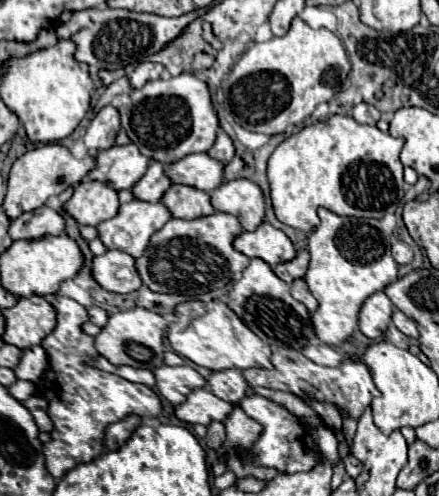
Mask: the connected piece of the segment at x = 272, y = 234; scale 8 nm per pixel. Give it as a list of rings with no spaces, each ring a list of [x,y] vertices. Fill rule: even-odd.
[[[262,222],[254,232],[242,232],[236,236],[234,248],[248,258],[262,258],[270,268],[292,260],[296,254],[290,238],[268,222]]]

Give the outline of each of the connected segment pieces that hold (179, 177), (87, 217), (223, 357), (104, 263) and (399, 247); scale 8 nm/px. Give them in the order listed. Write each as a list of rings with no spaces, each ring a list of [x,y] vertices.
[[[188,154],[168,166],[164,166],[164,174],[174,184],[192,186],[204,192],[212,192],[222,184],[222,164],[212,160],[208,154]]]
[[[84,180],[74,186],[72,198],[64,204],[64,210],[80,226],[98,226],[118,212],[118,192],[102,182]]]
[[[224,302],[180,304],[180,308],[176,308],[176,316],[178,320],[168,328],[170,346],[176,354],[192,360],[194,364],[210,370],[274,368],[270,362],[270,346],[266,346]]]
[[[108,250],[92,258],[92,276],[106,290],[114,294],[130,294],[142,286],[134,268],[134,258],[120,250]]]
[[[398,240],[394,246],[392,246],[392,256],[398,264],[410,264],[412,262],[412,250],[406,242]]]

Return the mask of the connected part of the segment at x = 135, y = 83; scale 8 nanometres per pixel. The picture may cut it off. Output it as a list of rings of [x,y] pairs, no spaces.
[[[142,62],[142,64],[138,64],[136,70],[130,74],[132,88],[142,88],[146,82],[160,78],[162,70],[164,70],[164,66],[156,64],[156,62]]]

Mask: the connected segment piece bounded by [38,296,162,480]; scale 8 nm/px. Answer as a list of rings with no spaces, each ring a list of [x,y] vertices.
[[[56,296],[52,300],[56,310],[56,328],[42,340],[42,348],[48,354],[48,372],[40,380],[38,392],[48,400],[48,414],[54,420],[54,432],[50,442],[44,444],[46,470],[58,480],[78,464],[92,462],[104,452],[104,430],[108,424],[122,420],[126,414],[158,416],[162,410],[160,398],[144,384],[128,382],[120,376],[102,372],[90,362],[98,358],[94,338],[82,332],[82,324],[88,320],[86,308],[78,302]]]

